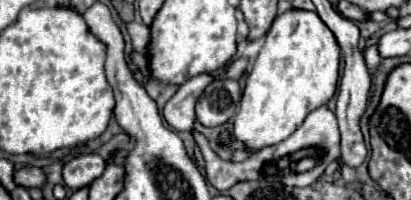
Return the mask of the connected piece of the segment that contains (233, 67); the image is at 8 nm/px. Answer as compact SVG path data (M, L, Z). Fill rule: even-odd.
M238 58L234 62L230 62L226 66L226 70L222 72L222 76L218 78L232 78L232 80L238 80L244 72L246 72L246 66L248 66L248 58Z

